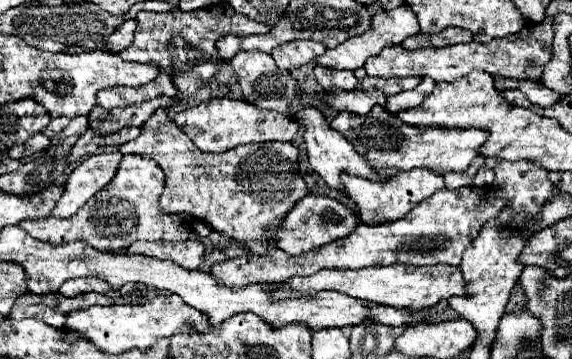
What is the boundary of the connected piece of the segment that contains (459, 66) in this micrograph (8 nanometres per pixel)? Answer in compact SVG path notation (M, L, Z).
M546 17L540 25L526 23L520 33L490 41L488 45L480 41L470 41L470 43L460 43L460 45L442 47L442 49L416 49L416 51L408 51L402 45L392 45L380 51L376 57L368 57L368 61L364 63L364 69L366 69L366 75L382 77L382 79L420 75L420 77L430 77L434 81L454 81L458 77L468 75L474 69L482 69L490 75L540 81L542 69L552 55L552 37L554 37L552 19Z

